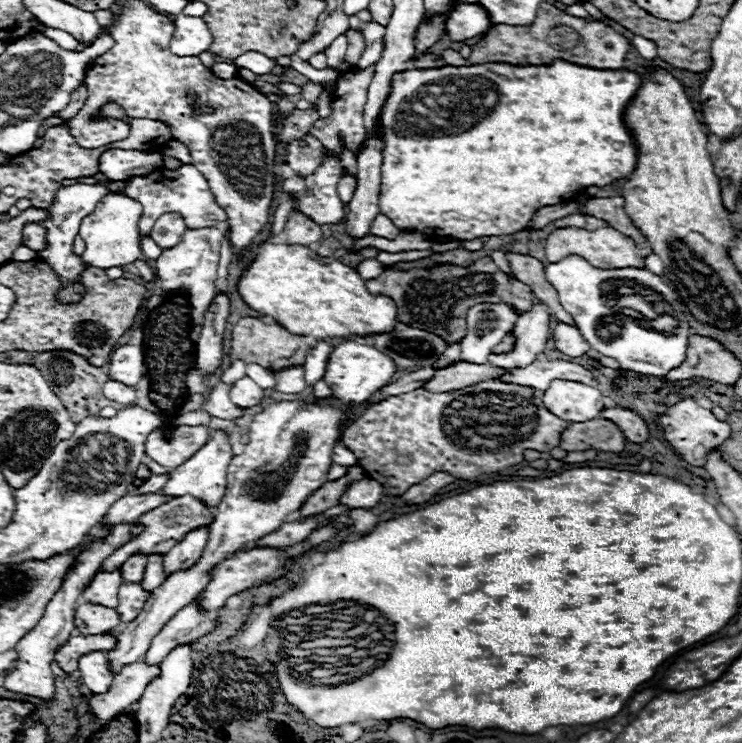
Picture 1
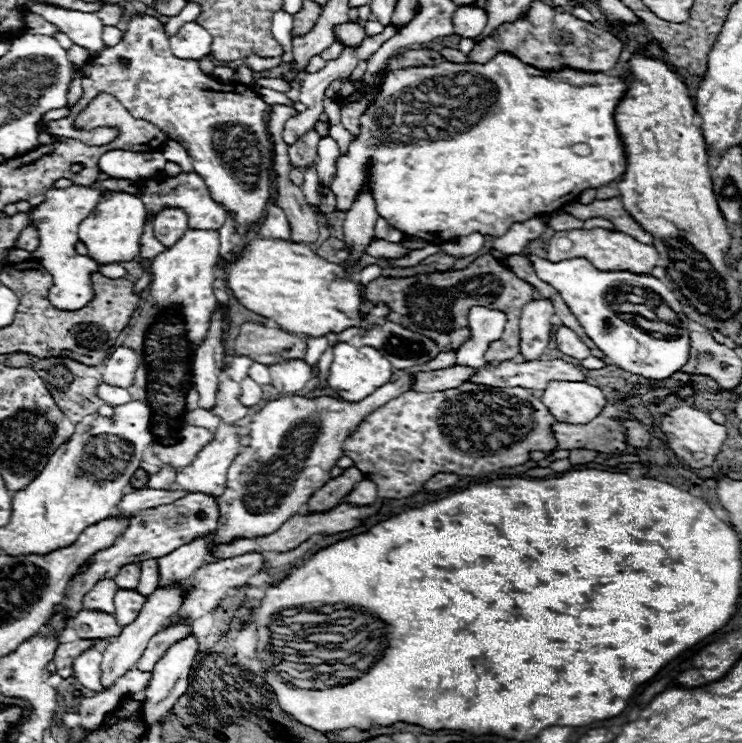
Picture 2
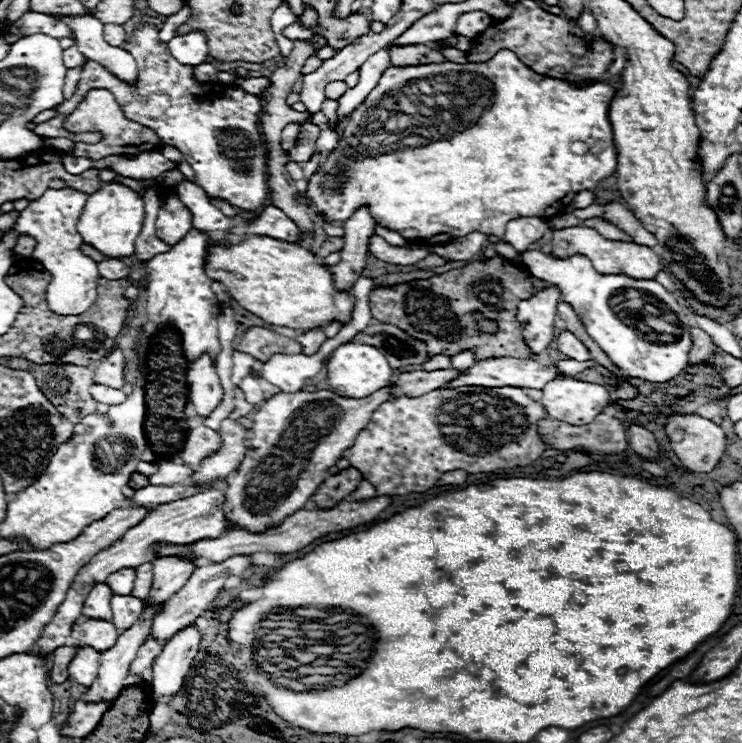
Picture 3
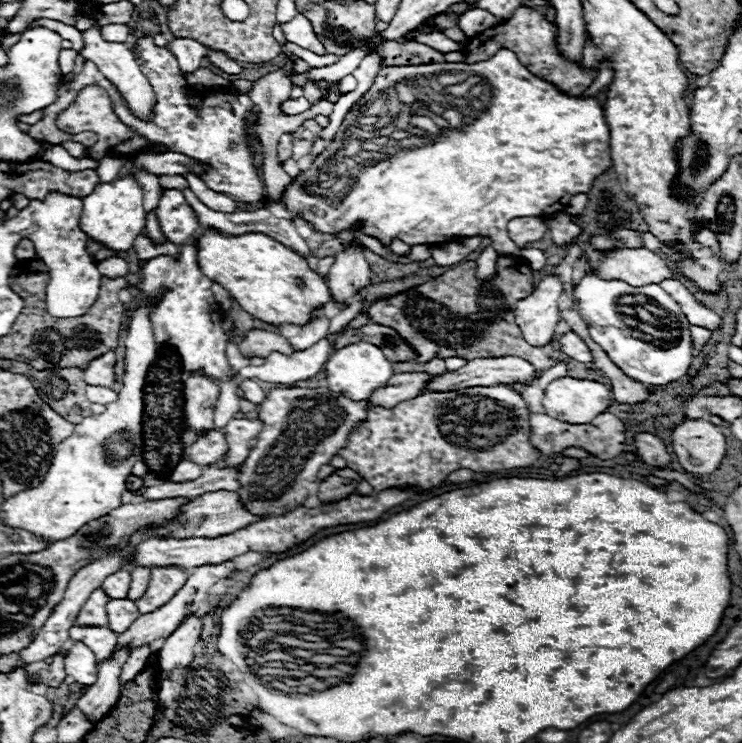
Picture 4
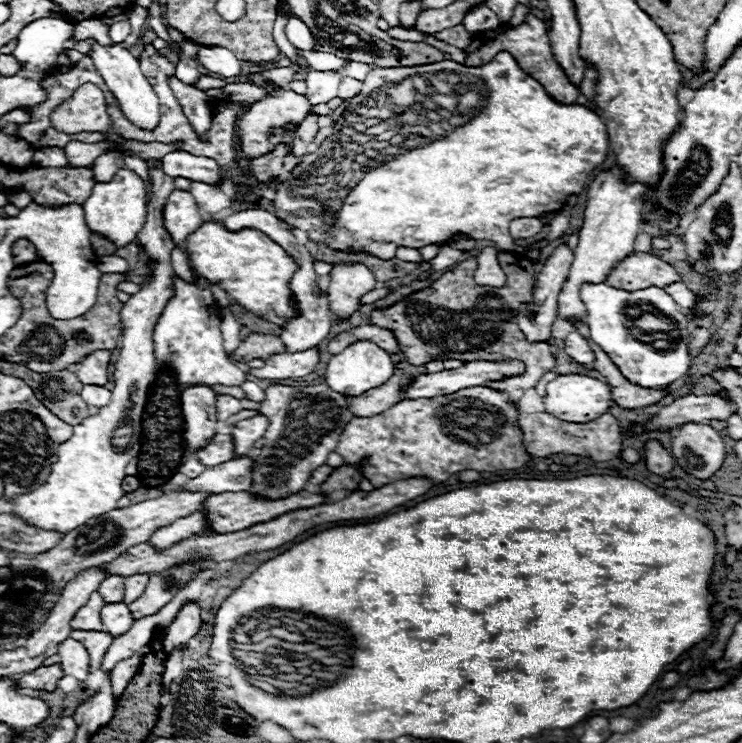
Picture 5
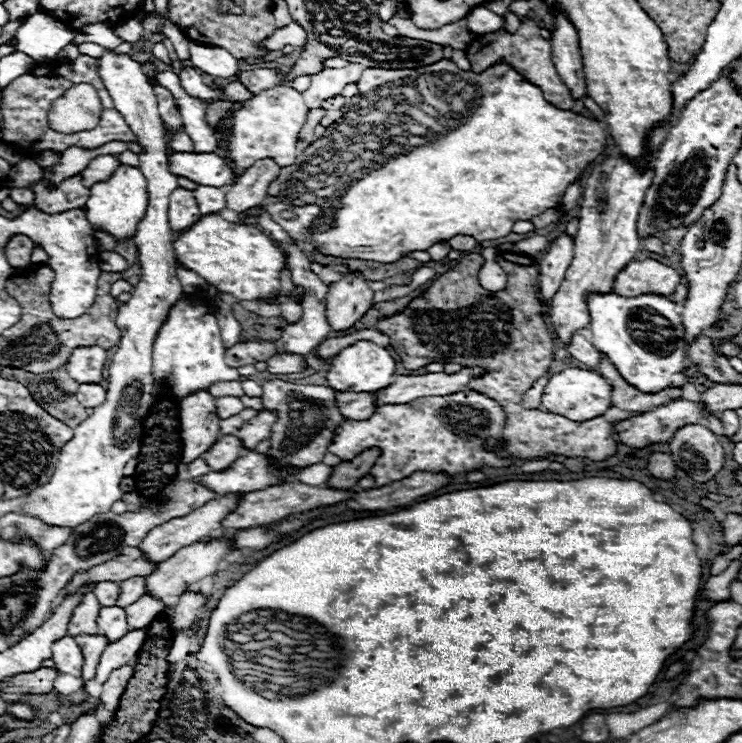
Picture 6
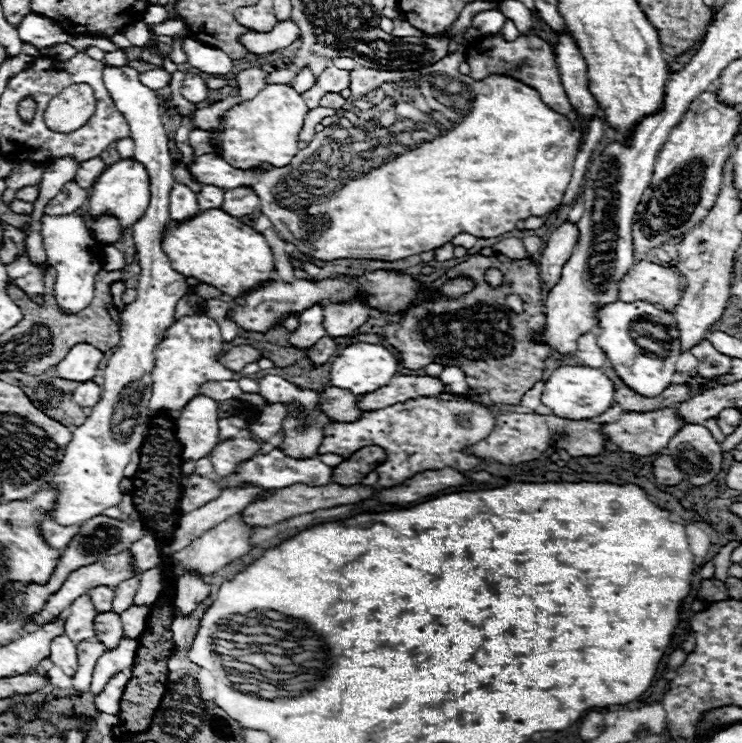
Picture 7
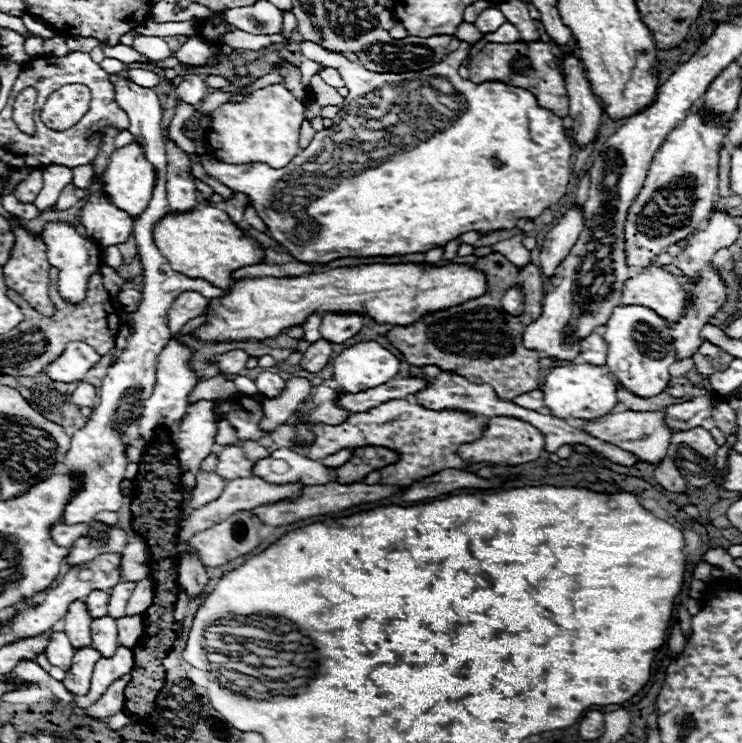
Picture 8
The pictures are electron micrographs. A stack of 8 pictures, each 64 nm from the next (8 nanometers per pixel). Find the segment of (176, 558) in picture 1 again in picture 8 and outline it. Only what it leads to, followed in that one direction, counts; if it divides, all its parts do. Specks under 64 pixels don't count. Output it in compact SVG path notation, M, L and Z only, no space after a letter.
M142 614L118 618L118 644L132 648L136 644L136 640L140 638L142 628L144 628Z

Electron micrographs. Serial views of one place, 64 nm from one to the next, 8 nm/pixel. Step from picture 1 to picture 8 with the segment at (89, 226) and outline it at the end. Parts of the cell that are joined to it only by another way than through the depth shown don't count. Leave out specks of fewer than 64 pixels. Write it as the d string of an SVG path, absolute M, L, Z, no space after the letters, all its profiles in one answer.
M132 142L130 146L126 146L122 150L116 150L112 154L106 172L102 174L102 190L108 198L108 202L112 202L116 208L124 210L130 218L136 218L146 210L146 206L152 198L154 180L156 180L156 174L154 174L152 164L146 162L144 152L138 146L138 142Z

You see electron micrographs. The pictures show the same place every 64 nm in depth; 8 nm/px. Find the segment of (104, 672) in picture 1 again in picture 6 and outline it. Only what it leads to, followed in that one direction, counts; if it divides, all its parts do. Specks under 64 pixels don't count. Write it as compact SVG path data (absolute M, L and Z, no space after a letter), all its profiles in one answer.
M70 636L60 638L58 642L54 642L52 650L54 650L52 660L56 662L56 668L60 672L72 674L72 676L82 676L84 656L82 656L80 646L74 642L74 638L70 638Z

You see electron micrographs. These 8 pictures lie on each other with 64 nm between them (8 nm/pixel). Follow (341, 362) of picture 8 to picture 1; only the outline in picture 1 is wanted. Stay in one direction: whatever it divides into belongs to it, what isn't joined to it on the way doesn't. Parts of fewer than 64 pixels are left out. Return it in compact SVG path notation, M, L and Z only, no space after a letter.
M344 340L342 344L338 344L334 350L332 350L332 356L330 356L330 362L326 366L326 374L324 374L324 380L326 384L332 388L332 396L338 398L340 402L344 404L354 404L354 406L362 406L368 402L368 398L390 384L394 372L396 372L396 364L394 360L376 350L374 346L368 346L368 344L358 344L358 342L350 342L350 340Z

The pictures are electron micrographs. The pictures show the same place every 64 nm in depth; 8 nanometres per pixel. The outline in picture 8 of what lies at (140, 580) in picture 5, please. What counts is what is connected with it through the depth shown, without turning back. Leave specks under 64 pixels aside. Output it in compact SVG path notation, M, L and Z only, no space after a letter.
M120 582L110 590L110 616L120 618L126 614L126 604L130 600L132 590L136 588L136 582Z

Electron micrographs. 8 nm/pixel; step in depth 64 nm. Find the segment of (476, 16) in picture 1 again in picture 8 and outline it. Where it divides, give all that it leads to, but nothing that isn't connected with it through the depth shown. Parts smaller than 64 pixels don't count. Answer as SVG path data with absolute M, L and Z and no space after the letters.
M486 8L486 10L476 18L474 26L476 26L482 34L486 34L486 32L496 32L504 22L506 22L506 18L504 18L504 14L502 14L498 8Z

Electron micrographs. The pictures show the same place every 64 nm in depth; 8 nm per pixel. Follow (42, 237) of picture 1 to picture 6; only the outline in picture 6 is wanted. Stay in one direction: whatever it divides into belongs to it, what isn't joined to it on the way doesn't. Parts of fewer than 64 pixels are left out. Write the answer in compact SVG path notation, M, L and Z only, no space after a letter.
M14 236L8 246L6 246L6 256L8 256L8 262L14 266L14 268L24 268L30 264L30 256L32 256L32 250L34 250L34 242L26 236Z

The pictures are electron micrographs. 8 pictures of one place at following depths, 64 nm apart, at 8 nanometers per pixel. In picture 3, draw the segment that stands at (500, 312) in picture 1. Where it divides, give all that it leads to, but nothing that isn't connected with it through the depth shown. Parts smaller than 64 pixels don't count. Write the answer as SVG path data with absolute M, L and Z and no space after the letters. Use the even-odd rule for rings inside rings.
M476 312L476 326L478 326L478 330L484 332L484 334L496 334L496 332L498 332L496 320L488 320L488 318L484 318L484 316L478 314L478 312ZM464 350L464 352L460 352L460 354L456 354L456 356L452 356L452 368L468 368L468 366L474 366L478 362L478 358L474 356L474 352L470 352L470 350Z

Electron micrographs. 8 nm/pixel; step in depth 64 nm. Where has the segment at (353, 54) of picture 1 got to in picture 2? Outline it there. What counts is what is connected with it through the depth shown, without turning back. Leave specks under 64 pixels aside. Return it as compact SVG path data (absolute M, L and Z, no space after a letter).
M348 22L346 26L338 26L336 38L344 42L344 46L360 46L364 40L364 28L356 22Z

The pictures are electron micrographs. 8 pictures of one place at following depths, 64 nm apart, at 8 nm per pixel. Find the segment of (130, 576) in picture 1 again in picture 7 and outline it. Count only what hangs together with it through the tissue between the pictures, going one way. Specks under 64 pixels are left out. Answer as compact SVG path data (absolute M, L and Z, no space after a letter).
M96 586L90 590L90 596L94 598L94 606L98 612L102 610L112 610L112 600L114 600L114 588L108 586Z

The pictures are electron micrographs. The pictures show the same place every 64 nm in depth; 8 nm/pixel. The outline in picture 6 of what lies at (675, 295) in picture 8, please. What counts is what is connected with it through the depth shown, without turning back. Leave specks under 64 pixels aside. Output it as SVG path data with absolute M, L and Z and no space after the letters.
M644 258L644 260L632 260L618 272L614 280L614 290L622 296L634 296L644 292L658 292L672 296L674 288L680 282L682 276L674 268L652 258Z

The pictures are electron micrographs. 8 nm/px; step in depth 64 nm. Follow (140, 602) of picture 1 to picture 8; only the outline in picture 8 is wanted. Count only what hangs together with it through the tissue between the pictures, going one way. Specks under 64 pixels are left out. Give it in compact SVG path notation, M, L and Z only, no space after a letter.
M102 616L92 622L92 644L102 652L102 656L110 656L118 648L118 626L116 618Z

